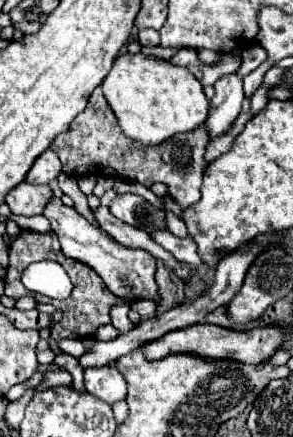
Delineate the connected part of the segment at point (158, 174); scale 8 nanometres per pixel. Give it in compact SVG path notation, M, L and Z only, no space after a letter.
M97 87L85 111L77 115L71 123L71 129L59 139L51 143L51 149L59 155L63 163L63 173L67 175L87 175L87 173L99 173L99 175L119 175L127 179L135 179L145 187L151 187L155 181L161 181L169 187L169 197L181 205L181 209L187 209L195 205L201 199L201 181L203 173L207 169L205 161L205 149L207 149L207 129L205 125L197 127L191 133L175 135L173 139L157 145L157 147L143 147L131 139L127 139L119 125L117 117L113 115L109 103L105 101L101 89Z

